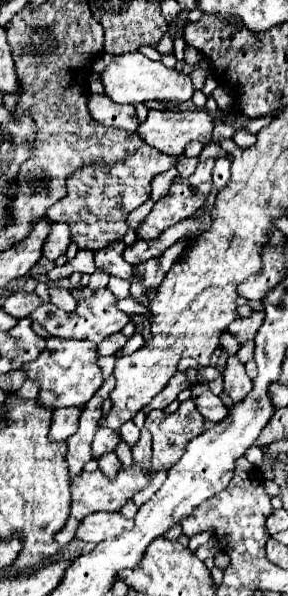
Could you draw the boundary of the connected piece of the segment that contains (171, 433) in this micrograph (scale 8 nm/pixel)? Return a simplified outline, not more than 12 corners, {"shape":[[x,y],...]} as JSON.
{"shape":[[195,403],[151,411],[153,471],[171,467],[205,431]]}

